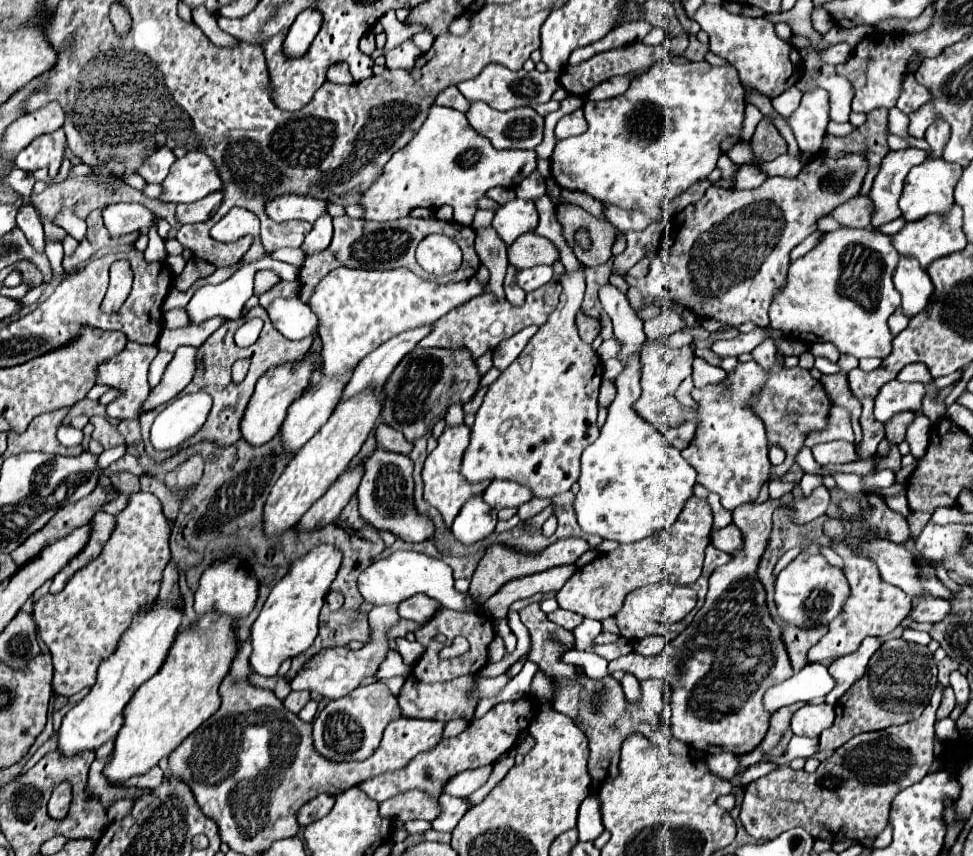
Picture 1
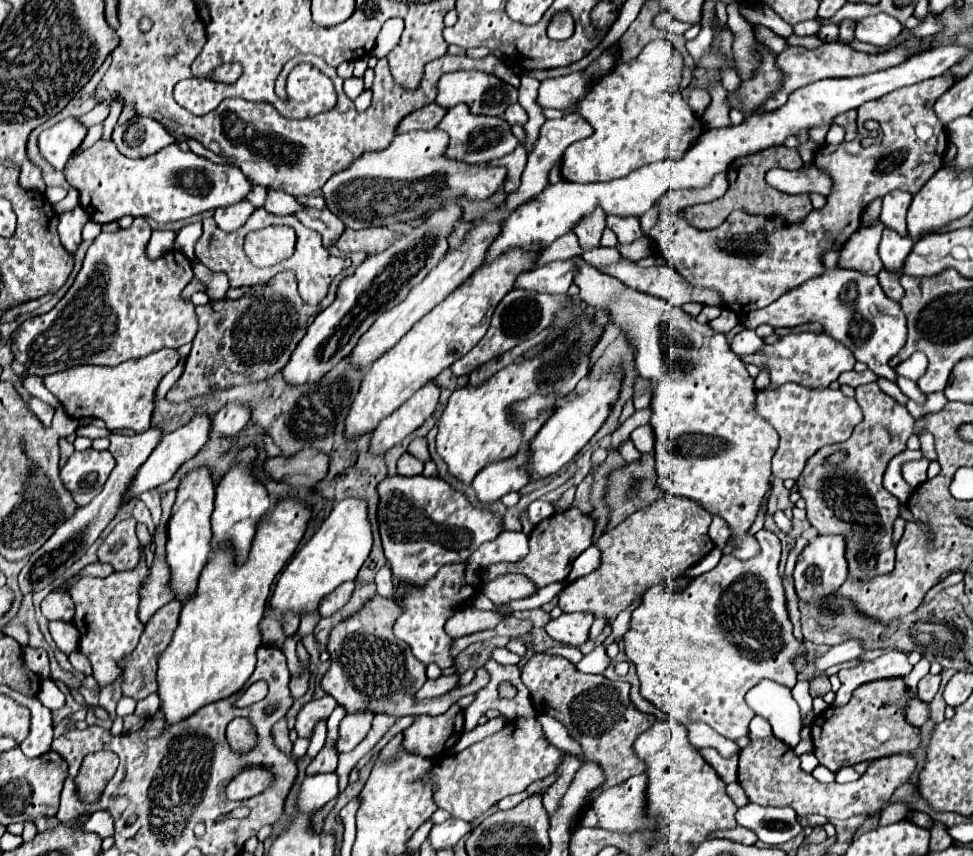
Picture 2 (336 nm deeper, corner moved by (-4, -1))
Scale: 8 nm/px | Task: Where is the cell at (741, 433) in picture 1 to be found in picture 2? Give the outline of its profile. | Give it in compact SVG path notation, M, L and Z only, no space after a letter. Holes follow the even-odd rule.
M572 257L570 259L574 265L576 265L576 277L574 277L574 283L580 287L580 299L584 303L588 303L590 307L596 307L596 309L606 309L610 313L610 321L620 325L624 331L626 331L626 337L634 349L634 359L636 359L636 369L642 377L648 377L650 381L654 379L654 399L652 399L652 419L650 419L650 425L654 427L654 433L656 433L656 447L654 447L654 453L656 453L656 469L658 469L658 483L662 485L662 489L672 495L672 497L690 497L690 499L696 499L702 507L706 507L710 513L716 513L720 517L726 519L728 527L730 527L730 539L728 539L728 545L732 545L732 555L734 557L740 557L742 561L744 559L750 559L754 557L756 553L760 553L760 545L756 541L754 535L750 535L750 527L754 523L754 517L756 517L756 511L758 511L758 505L762 501L762 497L766 495L766 491L770 489L770 479L772 479L772 473L770 473L770 459L776 451L776 445L778 445L778 433L772 429L772 425L768 421L764 421L762 417L758 417L754 411L752 411L752 405L754 405L754 399L756 399L756 387L754 387L754 379L750 377L750 373L746 371L740 355L736 355L726 337L722 333L716 333L712 331L708 325L702 325L698 323L692 315L684 313L680 307L668 303L666 299L658 299L658 297L652 297L652 295L646 295L646 293L638 293L636 289L628 289L626 285L622 285L620 281L616 281L616 277L608 277L608 273L602 273L600 269L596 269L594 265L586 263L582 257Z

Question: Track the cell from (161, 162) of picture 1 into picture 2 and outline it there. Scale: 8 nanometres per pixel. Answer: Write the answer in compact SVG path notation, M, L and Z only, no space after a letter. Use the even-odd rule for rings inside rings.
M134 115L124 125L116 125L112 141L122 155L132 159L150 157L152 153L158 153L160 149L176 143L176 139L158 121L138 115Z

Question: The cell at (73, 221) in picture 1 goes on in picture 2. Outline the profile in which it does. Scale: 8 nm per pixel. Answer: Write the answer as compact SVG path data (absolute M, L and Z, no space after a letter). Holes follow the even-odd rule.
M80 205L64 215L60 215L60 223L58 223L58 233L60 233L60 241L64 245L66 251L74 253L82 241L82 227L88 223L88 213L84 213L84 209L80 209Z

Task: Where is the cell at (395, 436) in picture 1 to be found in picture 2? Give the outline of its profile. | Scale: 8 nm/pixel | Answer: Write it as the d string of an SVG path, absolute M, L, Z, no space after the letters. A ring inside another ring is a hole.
M404 453L398 459L398 473L400 475L420 475L422 473L422 467L424 467L424 463L420 459L412 457L410 453Z

